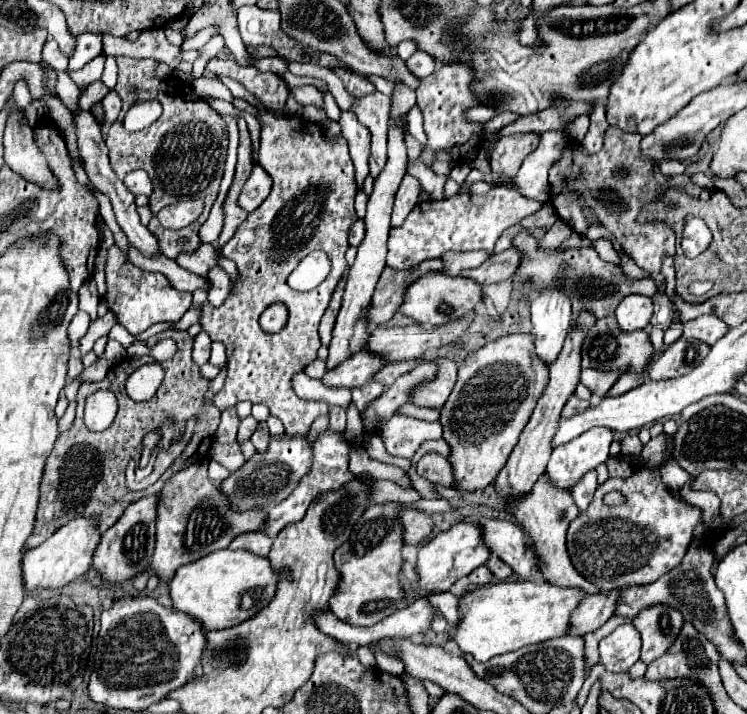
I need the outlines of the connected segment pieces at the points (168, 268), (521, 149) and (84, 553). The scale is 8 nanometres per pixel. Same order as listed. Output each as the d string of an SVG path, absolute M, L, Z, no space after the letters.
M130 247L128 259L130 259L130 263L134 263L136 267L140 267L144 271L166 273L166 277L172 281L172 285L176 289L180 289L180 291L194 293L196 289L210 291L210 287L212 287L212 283L206 277L198 277L198 275L182 269L176 261L172 261L168 257L144 257L140 251L136 251L134 247Z
M514 133L496 141L490 165L494 173L514 177L522 161L538 147L538 133Z
M76 517L76 519L68 521L42 545L24 553L24 561L22 561L24 587L28 591L40 589L40 587L62 587L62 585L82 577L92 565L92 557L100 545L100 539L102 539L102 533L98 531L96 517Z

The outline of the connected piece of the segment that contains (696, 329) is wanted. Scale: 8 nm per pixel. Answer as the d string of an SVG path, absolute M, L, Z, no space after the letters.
M702 315L684 323L686 339L700 339L708 345L714 345L726 333L728 333L728 325L720 321L716 315Z

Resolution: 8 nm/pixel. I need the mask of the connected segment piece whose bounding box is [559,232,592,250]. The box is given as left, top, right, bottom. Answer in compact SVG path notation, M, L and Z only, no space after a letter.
M573 232L571 237L560 245L559 249L567 250L567 249L588 247L591 245L592 245L592 241L588 237Z

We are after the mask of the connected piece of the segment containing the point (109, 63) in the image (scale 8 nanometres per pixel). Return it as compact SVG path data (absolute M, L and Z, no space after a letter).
M106 57L106 65L104 65L104 73L102 73L102 81L114 89L116 81L118 81L118 67L116 67L116 59L114 57Z

